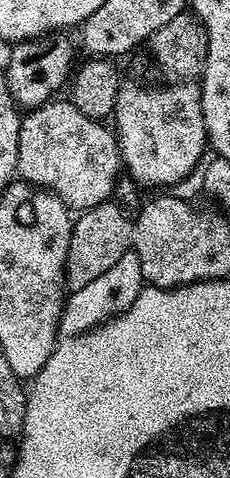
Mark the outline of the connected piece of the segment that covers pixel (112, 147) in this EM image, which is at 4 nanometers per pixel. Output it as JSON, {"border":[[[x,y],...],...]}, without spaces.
{"border":[[[53,98],[47,104],[23,113],[18,134],[16,171],[19,179],[37,188],[47,188],[70,210],[85,210],[98,206],[112,196],[111,192],[116,188],[116,175],[122,172],[120,145],[116,142],[115,131],[107,123],[86,118],[86,114],[82,114],[71,99],[60,99]]]}

